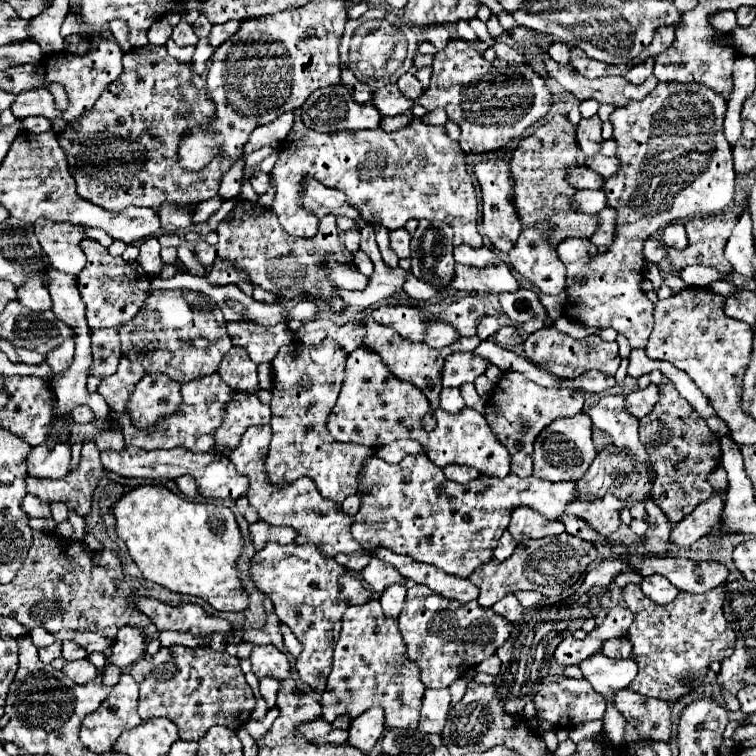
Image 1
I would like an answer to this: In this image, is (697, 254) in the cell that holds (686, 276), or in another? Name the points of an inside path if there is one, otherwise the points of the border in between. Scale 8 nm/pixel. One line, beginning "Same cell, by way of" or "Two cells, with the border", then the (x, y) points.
Two cells, with the border (677, 272), (681, 271), (683, 268), (686, 268), (687, 266), (701, 265), (704, 267), (714, 268), (724, 275)

